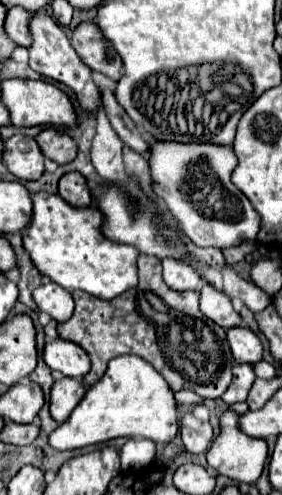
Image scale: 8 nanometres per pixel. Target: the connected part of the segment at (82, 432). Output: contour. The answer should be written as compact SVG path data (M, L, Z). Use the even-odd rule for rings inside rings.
M125 354L109 362L105 376L87 390L85 398L71 412L71 416L51 432L49 444L63 452L93 446L119 436L171 442L177 436L177 430L177 402L167 382L163 382L163 376L159 376L151 364L139 360L137 356Z

